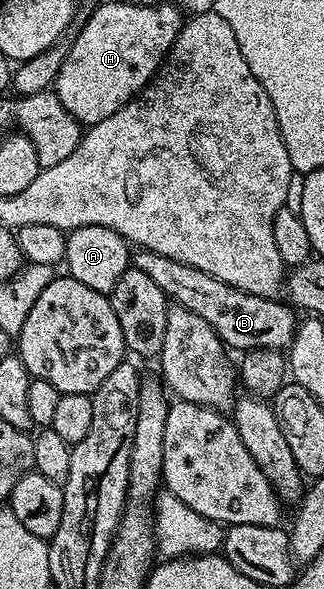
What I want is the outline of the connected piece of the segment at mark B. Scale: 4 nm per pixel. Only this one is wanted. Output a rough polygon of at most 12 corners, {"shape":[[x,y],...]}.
{"shape":[[138,250],[175,305],[227,349],[289,349],[295,309]]}

